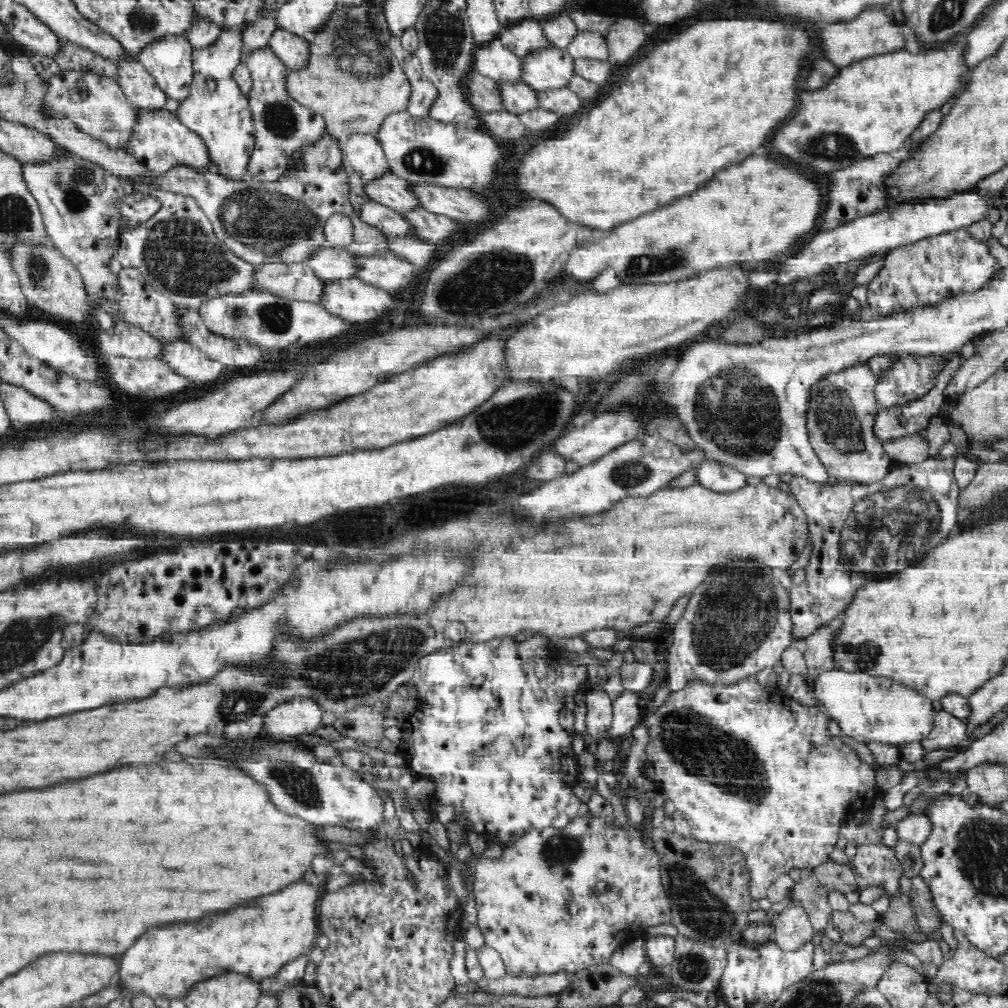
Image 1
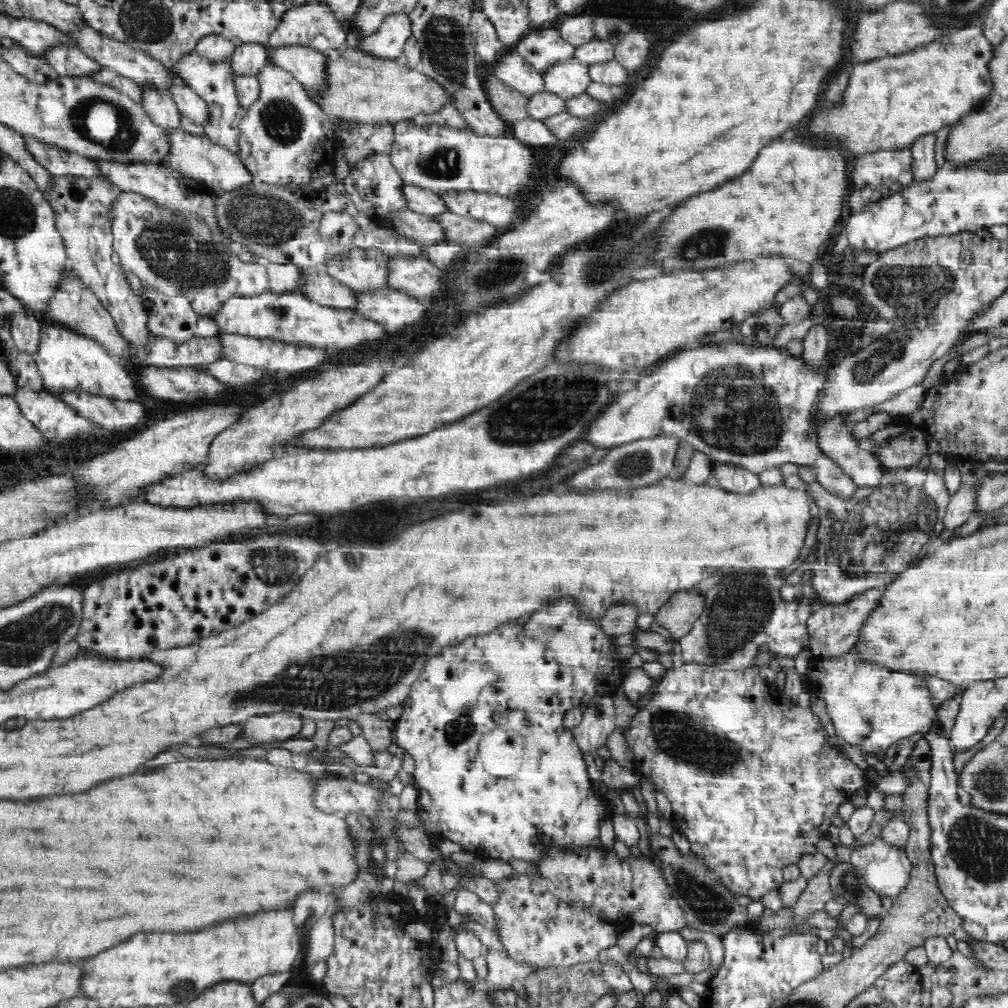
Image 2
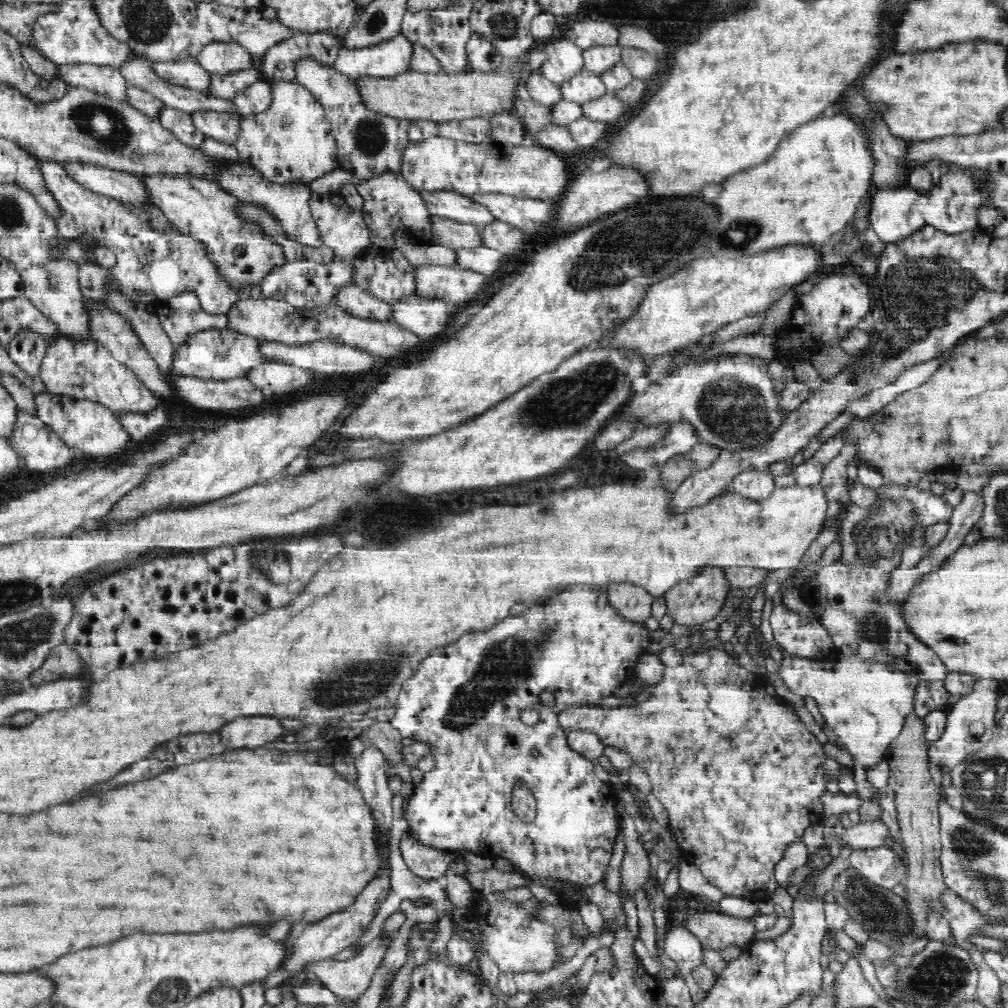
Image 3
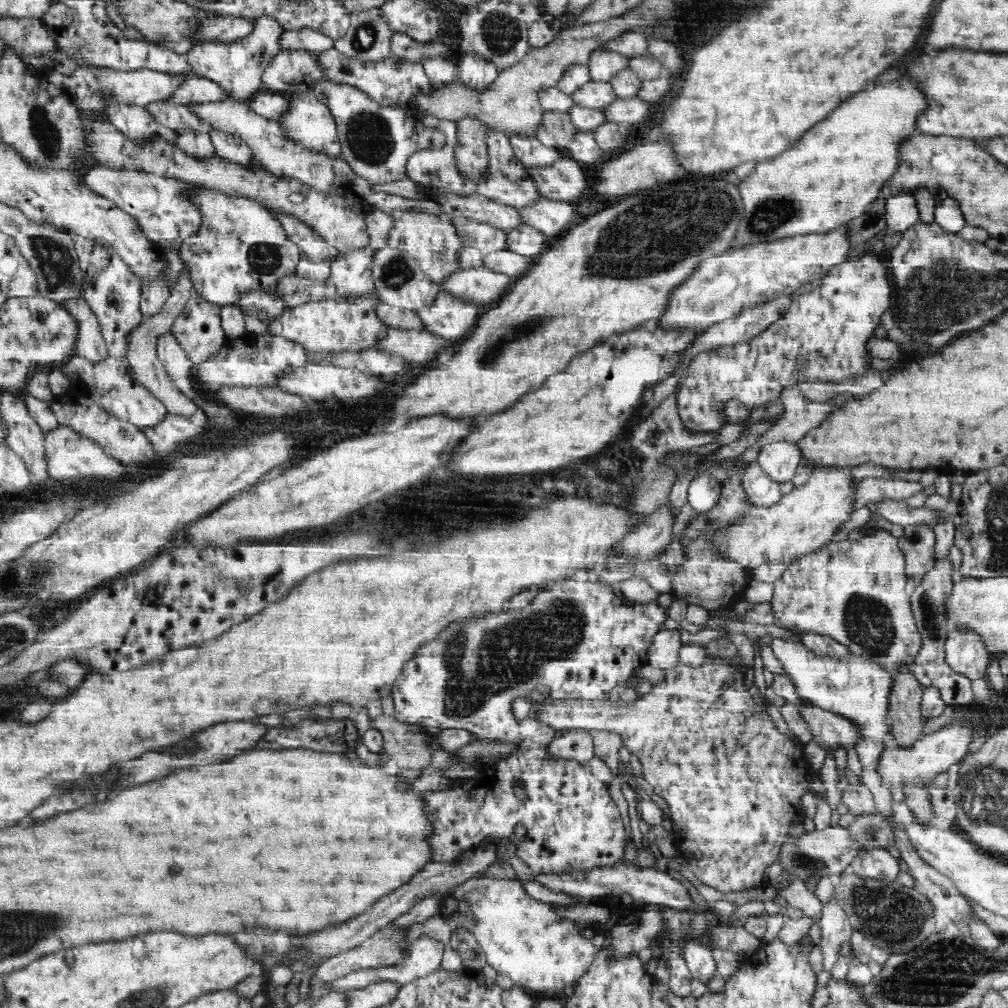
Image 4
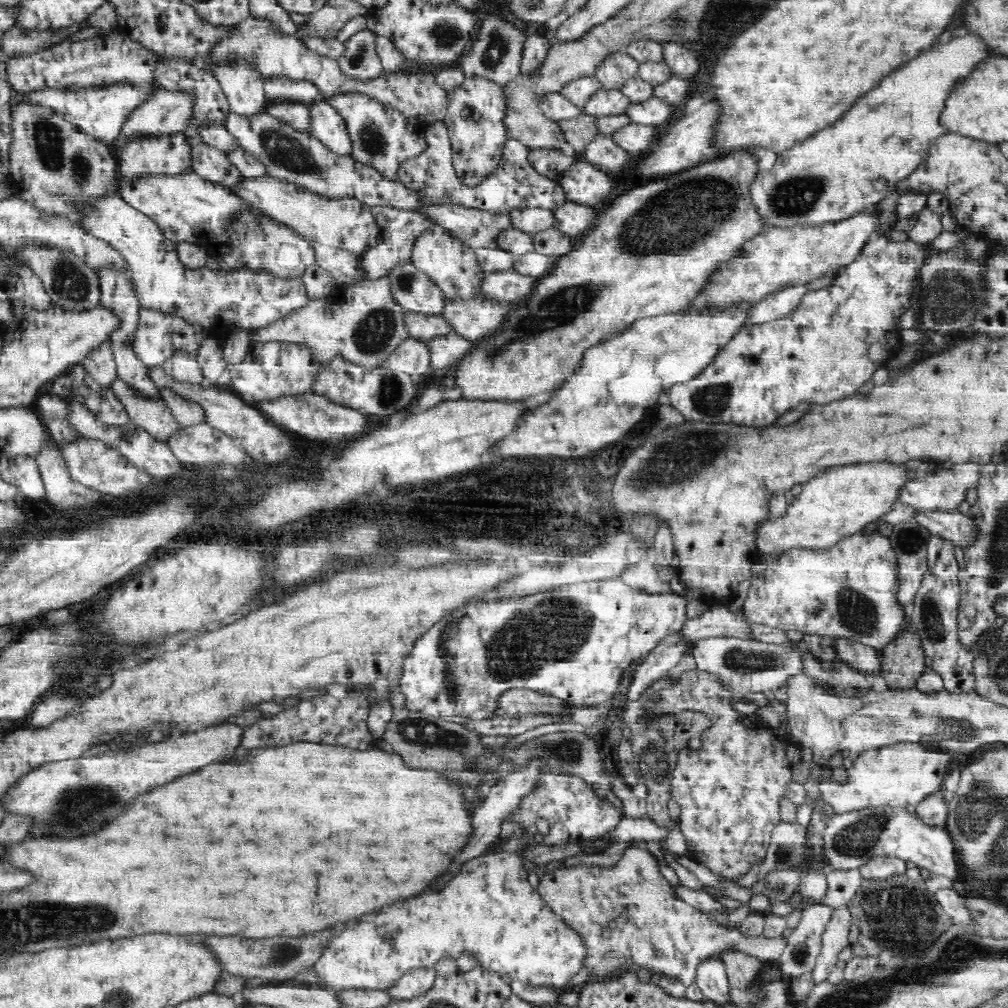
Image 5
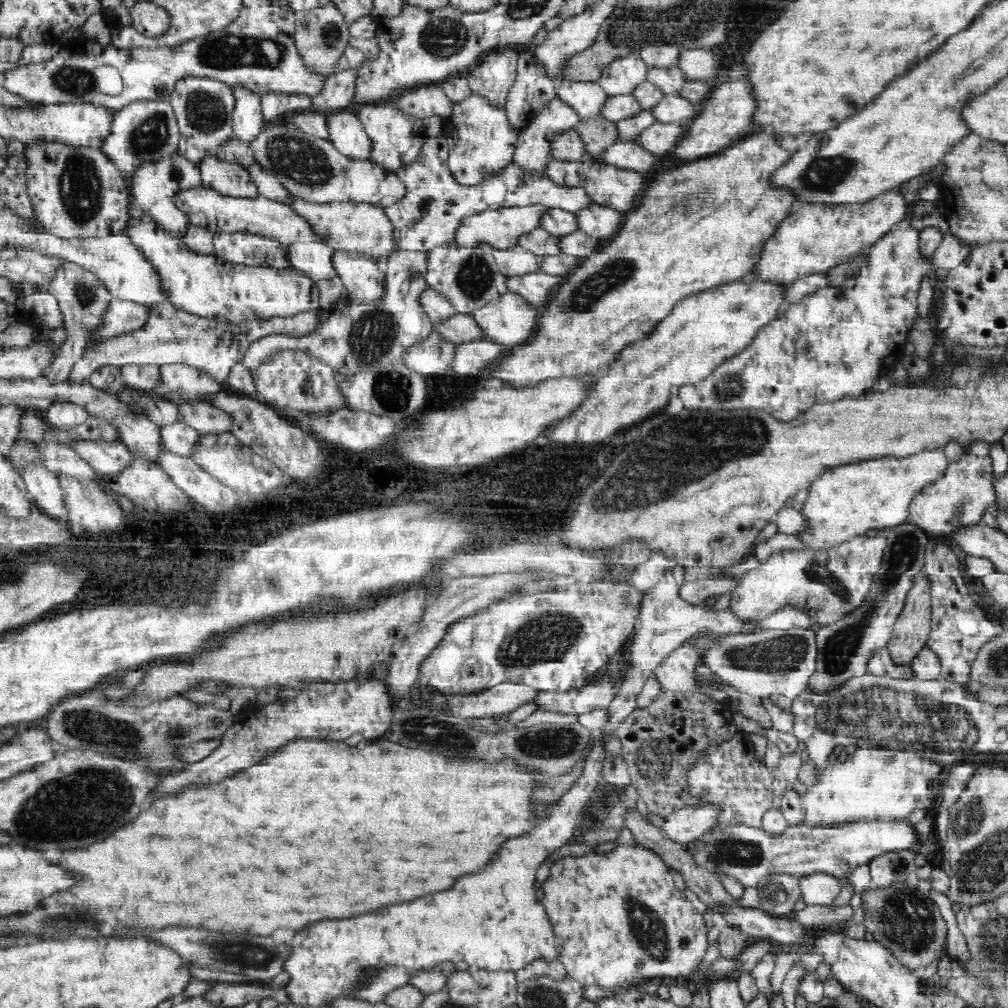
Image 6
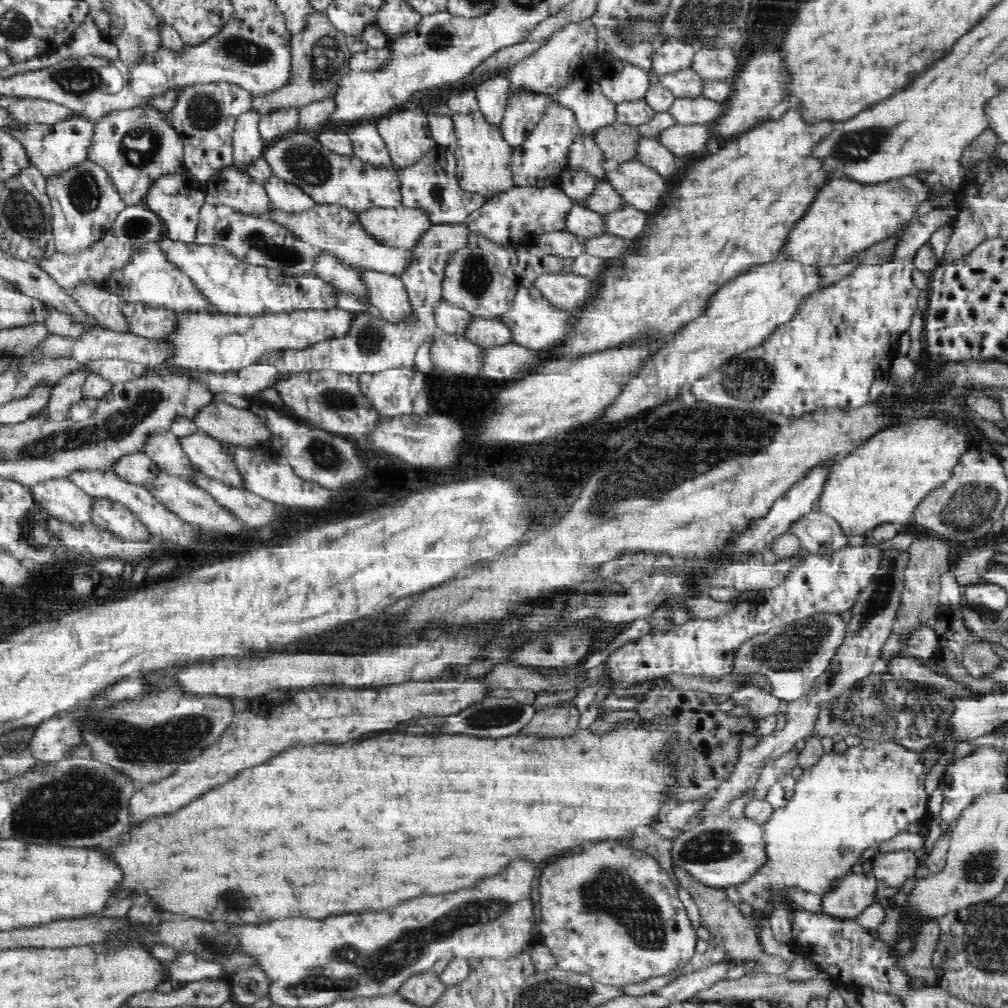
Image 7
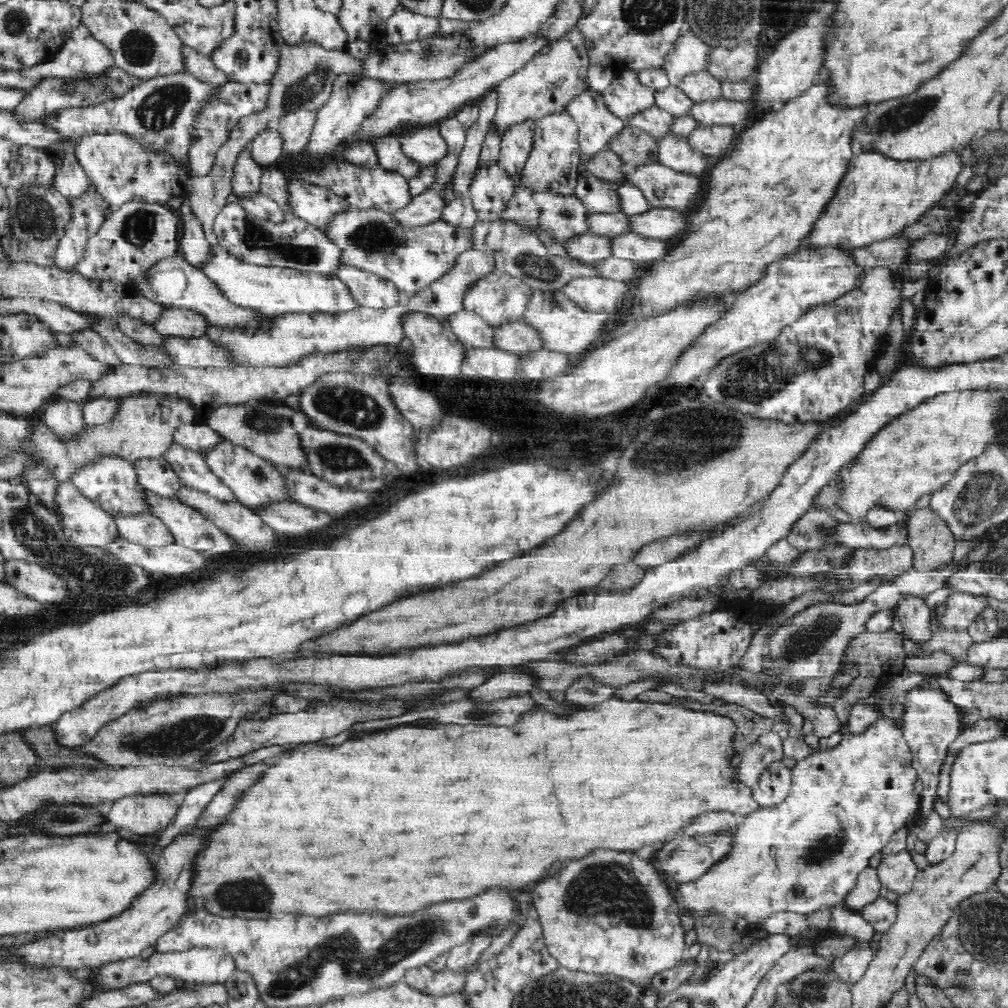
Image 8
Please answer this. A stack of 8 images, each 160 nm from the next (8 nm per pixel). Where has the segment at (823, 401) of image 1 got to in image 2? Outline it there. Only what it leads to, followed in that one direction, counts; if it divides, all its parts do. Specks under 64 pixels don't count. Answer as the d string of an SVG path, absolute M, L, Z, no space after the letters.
M842 416L820 424L817 446L830 460L841 465L860 488L874 487L880 484L885 470L869 450L857 448L857 441L849 434L850 427Z

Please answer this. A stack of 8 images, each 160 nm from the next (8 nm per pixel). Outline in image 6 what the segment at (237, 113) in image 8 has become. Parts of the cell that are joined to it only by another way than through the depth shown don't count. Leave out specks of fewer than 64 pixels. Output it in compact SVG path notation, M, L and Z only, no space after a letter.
M188 78L176 82L168 102L180 129L177 153L198 168L208 156L219 158L222 147L233 138L233 113L236 107L234 89L219 80Z

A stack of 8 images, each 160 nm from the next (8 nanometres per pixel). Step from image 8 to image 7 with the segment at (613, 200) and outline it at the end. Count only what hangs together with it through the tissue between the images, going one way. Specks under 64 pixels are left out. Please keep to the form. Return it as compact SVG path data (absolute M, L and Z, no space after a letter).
M570 167L560 176L559 186L576 205L586 207L590 196L596 192L597 182L592 174Z

